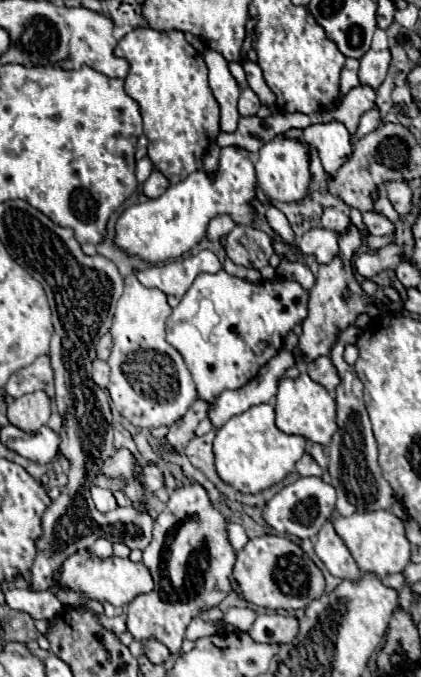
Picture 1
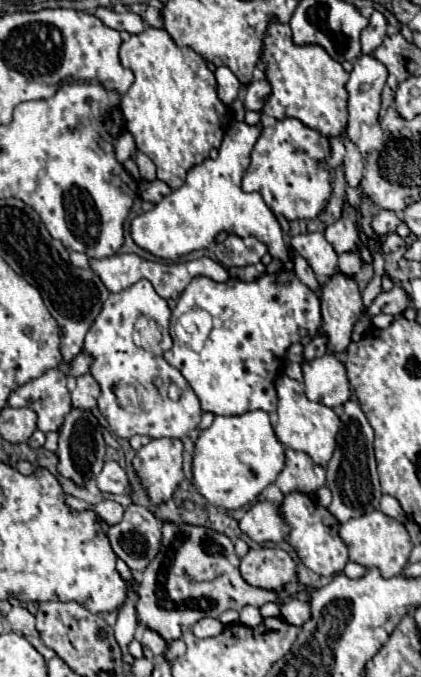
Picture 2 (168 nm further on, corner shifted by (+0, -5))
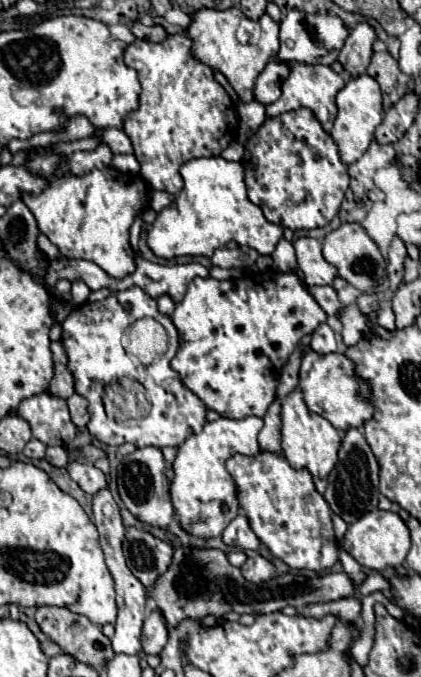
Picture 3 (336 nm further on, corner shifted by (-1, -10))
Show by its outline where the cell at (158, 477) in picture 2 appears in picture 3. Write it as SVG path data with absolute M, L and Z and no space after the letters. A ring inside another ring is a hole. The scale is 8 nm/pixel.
M143 447L137 449L131 455L125 455L119 469L117 469L117 485L119 495L125 507L141 521L155 525L155 527L167 527L175 515L173 503L171 503L171 471L165 465L165 457L159 447Z

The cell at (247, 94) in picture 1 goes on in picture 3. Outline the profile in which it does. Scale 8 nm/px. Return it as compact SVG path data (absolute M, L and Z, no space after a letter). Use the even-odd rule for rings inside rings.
M271 61L255 81L255 99L263 105L273 103L281 95L281 79L287 77L287 65Z

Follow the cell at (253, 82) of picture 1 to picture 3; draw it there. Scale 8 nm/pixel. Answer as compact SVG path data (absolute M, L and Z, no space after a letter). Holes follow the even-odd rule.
M223 157L191 159L181 167L181 177L185 181L181 195L157 215L147 231L147 245L157 257L211 257L215 247L221 247L227 241L249 245L261 255L271 255L275 251L275 245L283 237L283 227L269 223L263 211L249 201L241 163Z

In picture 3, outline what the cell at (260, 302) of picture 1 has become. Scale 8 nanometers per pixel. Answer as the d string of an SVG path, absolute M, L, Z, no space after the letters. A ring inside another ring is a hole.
M271 270L263 273L263 279L259 274L231 281L195 277L189 283L185 299L177 303L171 319L179 331L179 351L171 361L171 369L181 375L181 381L207 405L207 409L213 409L227 419L245 419L249 415L263 417L267 413L269 405L275 401L277 383L289 355L305 335L325 323L327 315L319 303L307 295L307 289L295 273Z

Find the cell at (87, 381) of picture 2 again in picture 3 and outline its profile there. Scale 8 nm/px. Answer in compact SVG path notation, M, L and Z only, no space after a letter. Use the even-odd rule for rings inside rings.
M75 393L75 395L71 395L71 397L67 399L67 405L69 405L71 421L73 421L77 427L85 427L85 425L89 423L89 419L91 419L91 415L89 415L89 401L87 401L83 395Z

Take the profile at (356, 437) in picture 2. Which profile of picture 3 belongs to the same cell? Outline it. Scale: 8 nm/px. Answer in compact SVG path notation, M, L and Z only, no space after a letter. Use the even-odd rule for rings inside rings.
M351 427L345 431L345 439L343 439L341 449L339 449L339 461L327 477L327 489L325 489L323 497L329 503L329 507L333 509L333 513L337 513L345 523L355 523L365 513L377 509L379 467L377 467L377 461L371 453L361 429Z

